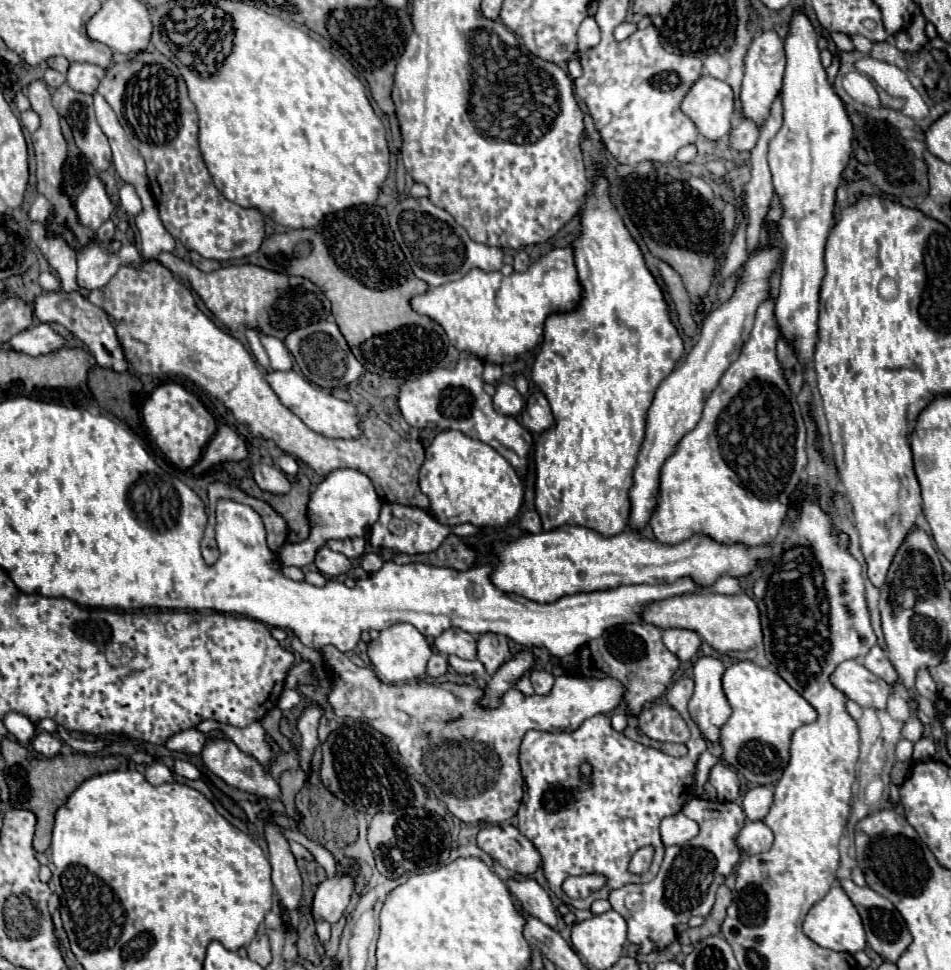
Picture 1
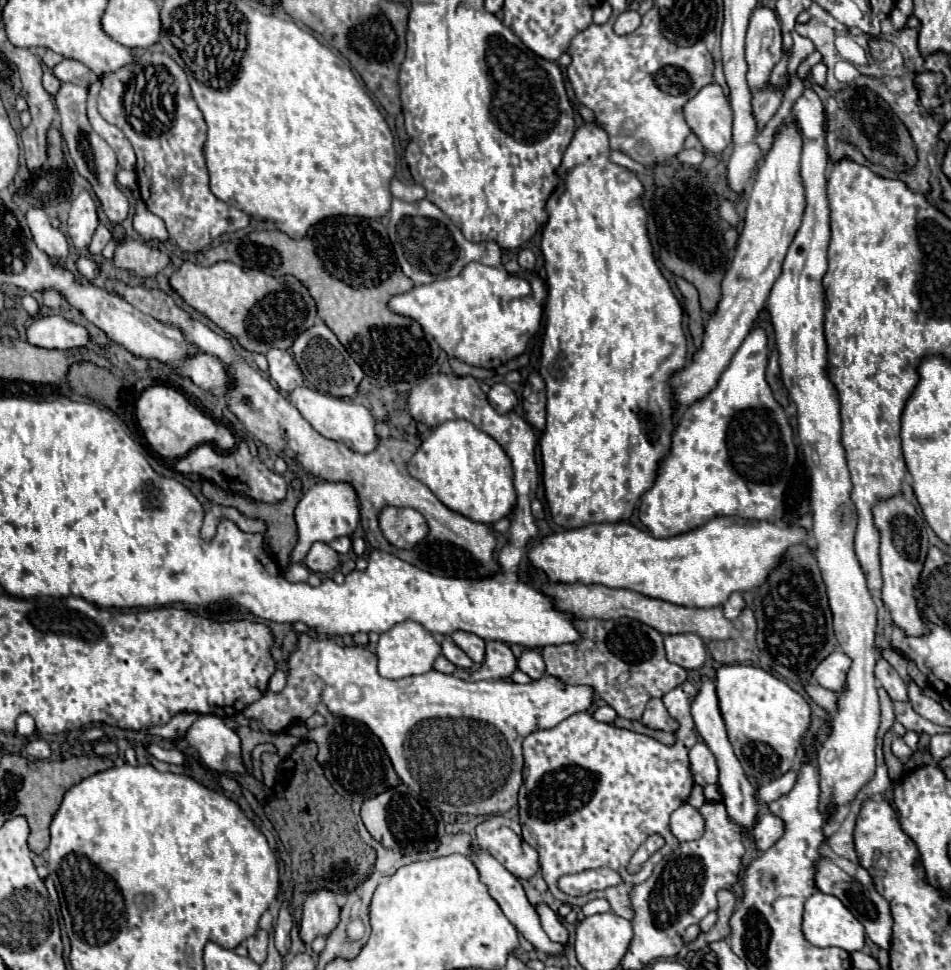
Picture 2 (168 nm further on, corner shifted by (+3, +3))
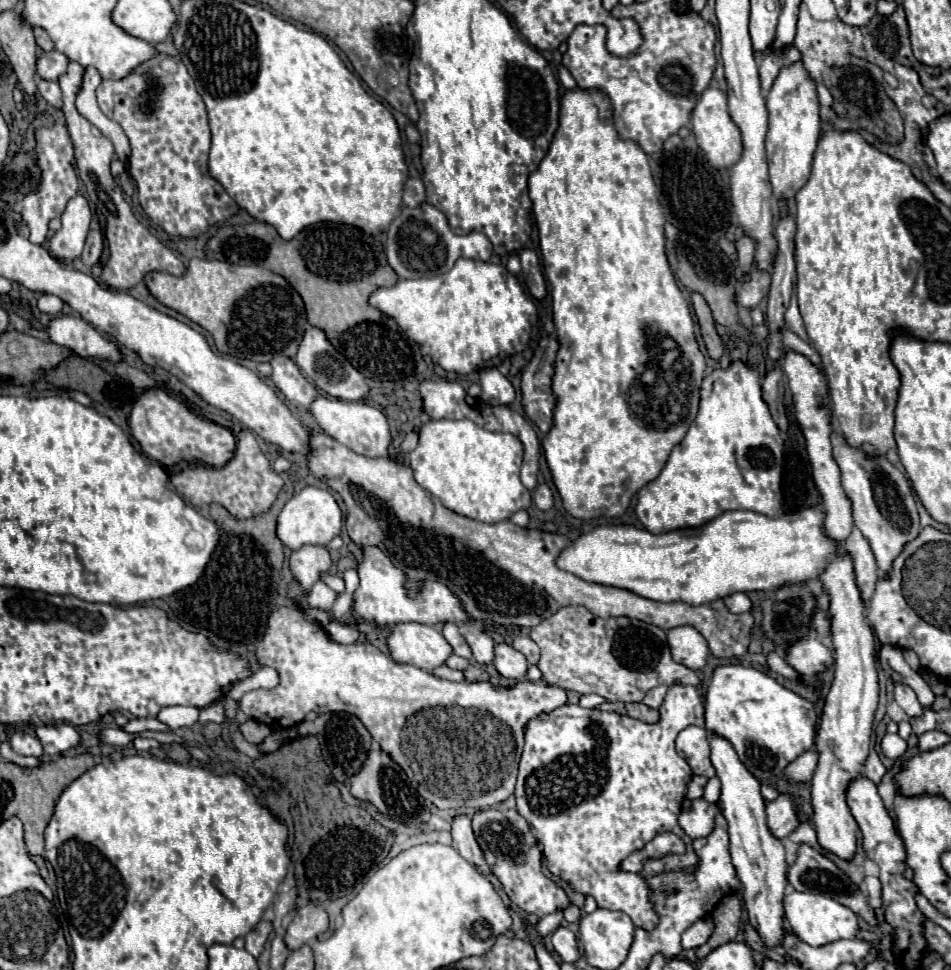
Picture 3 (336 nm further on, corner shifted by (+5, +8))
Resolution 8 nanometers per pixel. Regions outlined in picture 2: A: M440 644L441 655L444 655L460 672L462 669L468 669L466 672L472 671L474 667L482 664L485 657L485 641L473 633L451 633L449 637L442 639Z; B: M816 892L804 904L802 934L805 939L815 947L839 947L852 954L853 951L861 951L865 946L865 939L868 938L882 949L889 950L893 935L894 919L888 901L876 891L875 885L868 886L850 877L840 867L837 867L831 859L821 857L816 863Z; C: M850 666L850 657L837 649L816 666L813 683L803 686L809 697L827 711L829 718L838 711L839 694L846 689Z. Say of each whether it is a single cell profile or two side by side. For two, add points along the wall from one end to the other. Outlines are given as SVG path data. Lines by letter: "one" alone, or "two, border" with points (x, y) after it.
A: two, border (450, 637), (463, 652), (475, 666)
B: two, border (817, 890), (834, 895), (862, 925), (864, 934), (867, 937)
C: two, border (813, 682), (829, 688), (838, 694)

